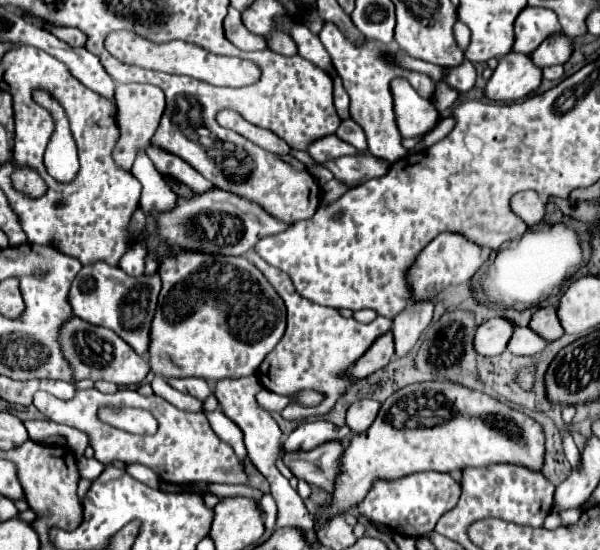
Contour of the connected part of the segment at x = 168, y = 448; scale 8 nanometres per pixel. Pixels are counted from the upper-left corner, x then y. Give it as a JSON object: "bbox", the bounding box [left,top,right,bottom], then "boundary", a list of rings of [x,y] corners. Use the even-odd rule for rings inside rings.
{"bbox":[33,388,249,484],"boundary":[[[95,388],[77,392],[73,400],[59,400],[47,392],[37,392],[33,404],[53,422],[77,428],[89,436],[89,444],[95,450],[95,458],[103,464],[113,460],[121,462],[139,462],[151,466],[151,470],[163,482],[171,484],[195,484],[195,482],[211,482],[211,484],[247,484],[249,476],[245,472],[245,464],[235,456],[231,446],[221,442],[217,434],[211,430],[209,420],[203,412],[183,412],[163,400],[161,396],[141,396],[137,390],[121,388],[115,394],[101,394]],[[105,404],[123,404],[149,410],[159,422],[159,430],[153,436],[135,436],[127,434],[119,428],[113,428],[97,418],[97,408]]]}

